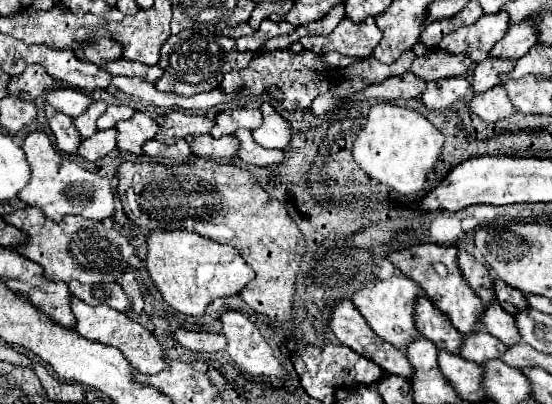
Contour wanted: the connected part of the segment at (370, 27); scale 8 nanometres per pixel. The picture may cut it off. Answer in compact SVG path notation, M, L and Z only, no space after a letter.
M373 17L365 19L363 23L353 23L351 19L343 19L331 35L327 35L327 37L311 35L311 43L305 45L305 49L311 49L317 55L337 51L347 57L365 59L379 45L381 37L383 35Z

